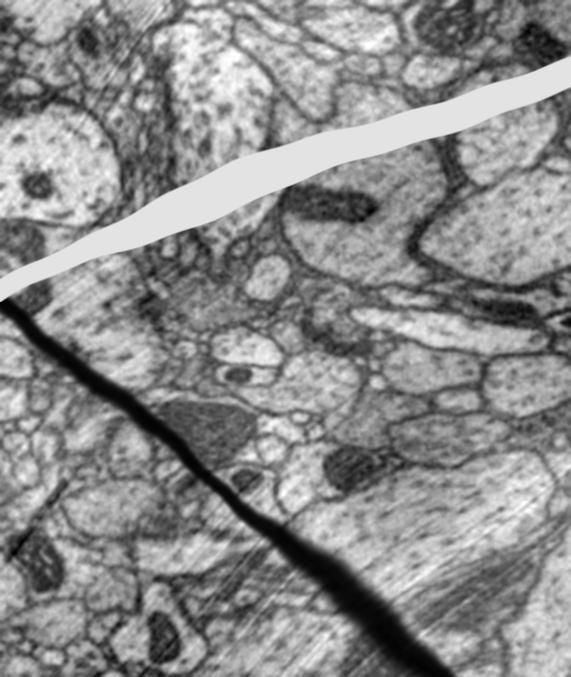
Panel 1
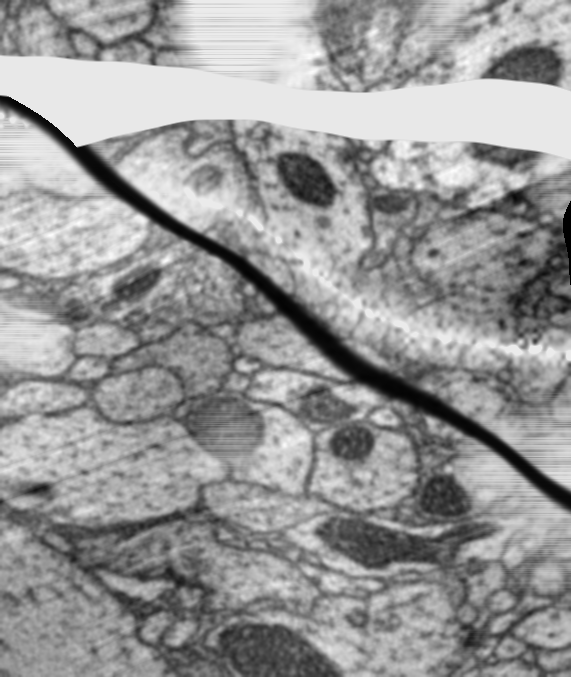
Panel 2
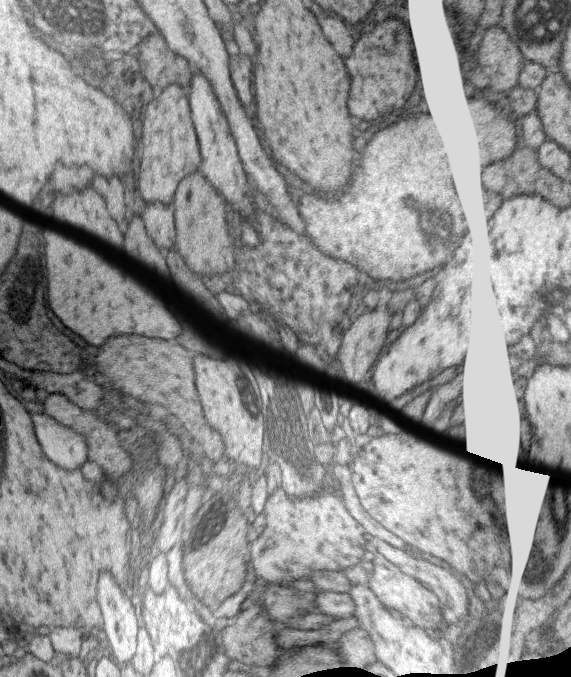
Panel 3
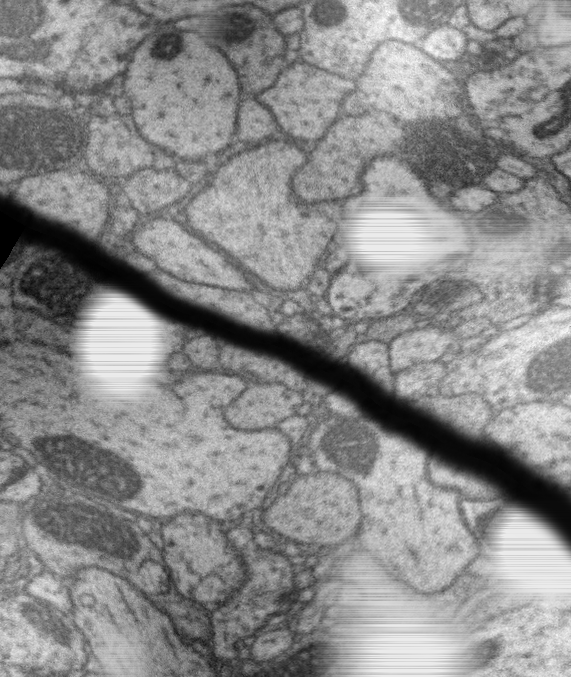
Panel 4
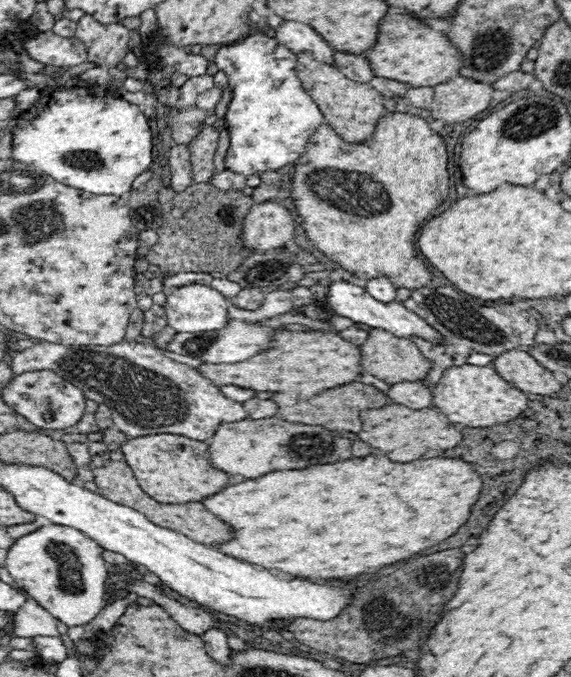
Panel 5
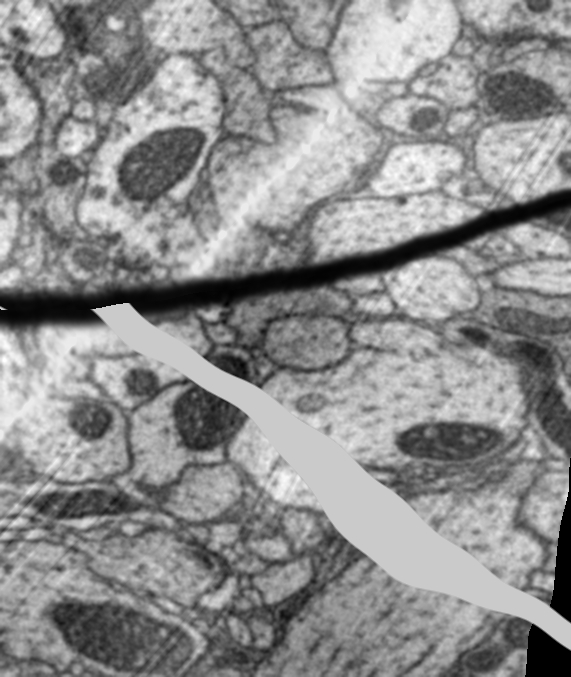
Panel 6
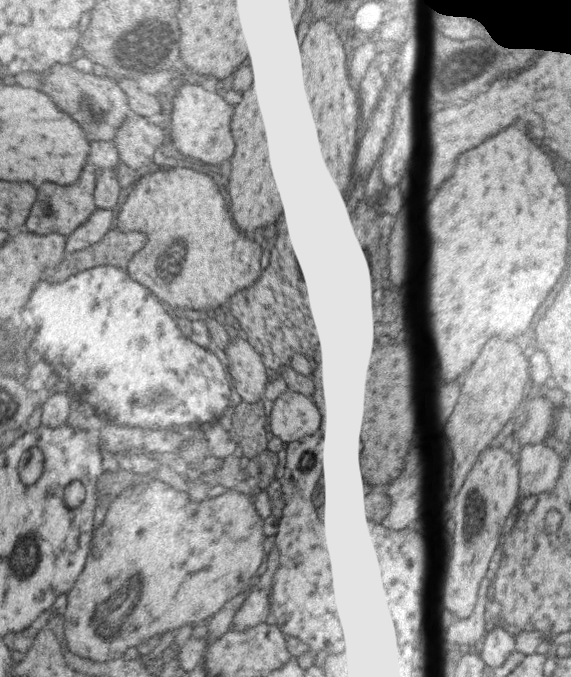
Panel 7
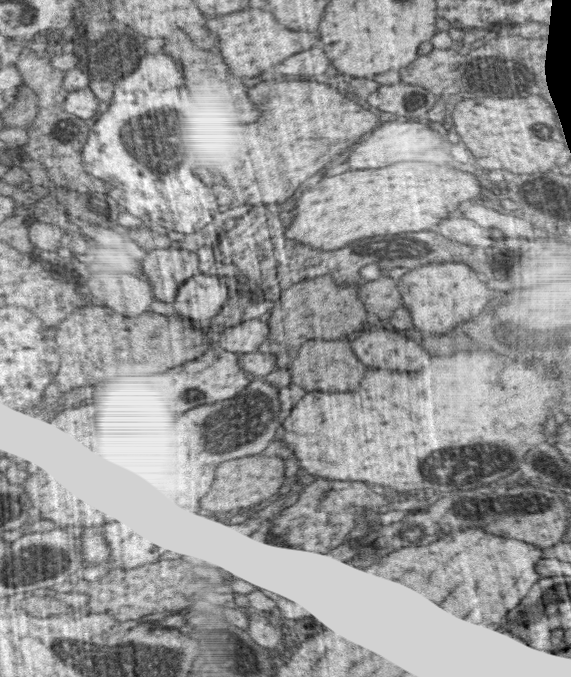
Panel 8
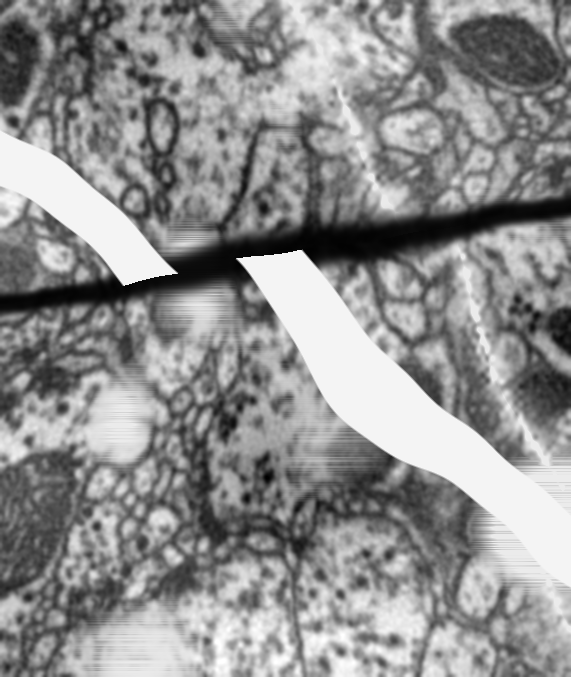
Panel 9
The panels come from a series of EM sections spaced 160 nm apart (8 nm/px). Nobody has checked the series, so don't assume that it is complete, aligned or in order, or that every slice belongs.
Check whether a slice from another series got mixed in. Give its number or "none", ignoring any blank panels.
9

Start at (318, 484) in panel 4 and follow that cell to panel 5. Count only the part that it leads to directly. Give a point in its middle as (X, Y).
(117, 482)

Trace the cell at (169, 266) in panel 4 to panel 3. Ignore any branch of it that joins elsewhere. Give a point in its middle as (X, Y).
(379, 67)

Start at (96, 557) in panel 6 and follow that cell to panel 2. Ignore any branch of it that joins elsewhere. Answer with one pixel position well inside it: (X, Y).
(237, 575)

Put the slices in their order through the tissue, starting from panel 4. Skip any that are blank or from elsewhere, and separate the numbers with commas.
4, 8, 6, 2, 7, 3, 1, 5

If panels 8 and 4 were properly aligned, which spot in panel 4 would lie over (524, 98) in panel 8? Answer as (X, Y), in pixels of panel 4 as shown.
(20, 172)

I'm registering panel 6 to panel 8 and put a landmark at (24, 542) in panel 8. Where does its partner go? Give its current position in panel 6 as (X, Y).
(7, 496)

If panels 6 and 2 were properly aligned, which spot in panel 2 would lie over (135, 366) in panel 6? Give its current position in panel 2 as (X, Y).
(314, 395)

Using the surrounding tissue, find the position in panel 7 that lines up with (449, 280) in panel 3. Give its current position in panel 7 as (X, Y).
(156, 318)

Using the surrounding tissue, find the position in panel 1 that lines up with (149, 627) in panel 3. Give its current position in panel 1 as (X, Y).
(116, 616)

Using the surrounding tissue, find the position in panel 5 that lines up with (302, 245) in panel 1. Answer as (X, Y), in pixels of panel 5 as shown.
(306, 219)

